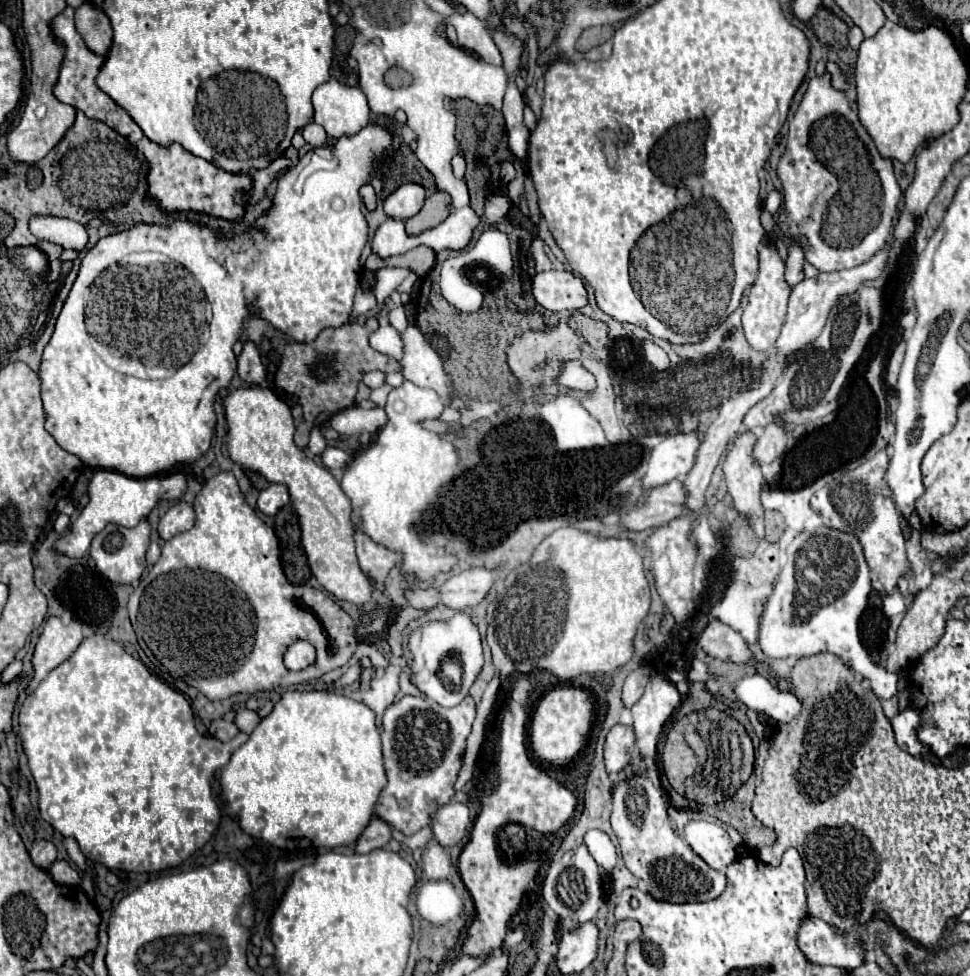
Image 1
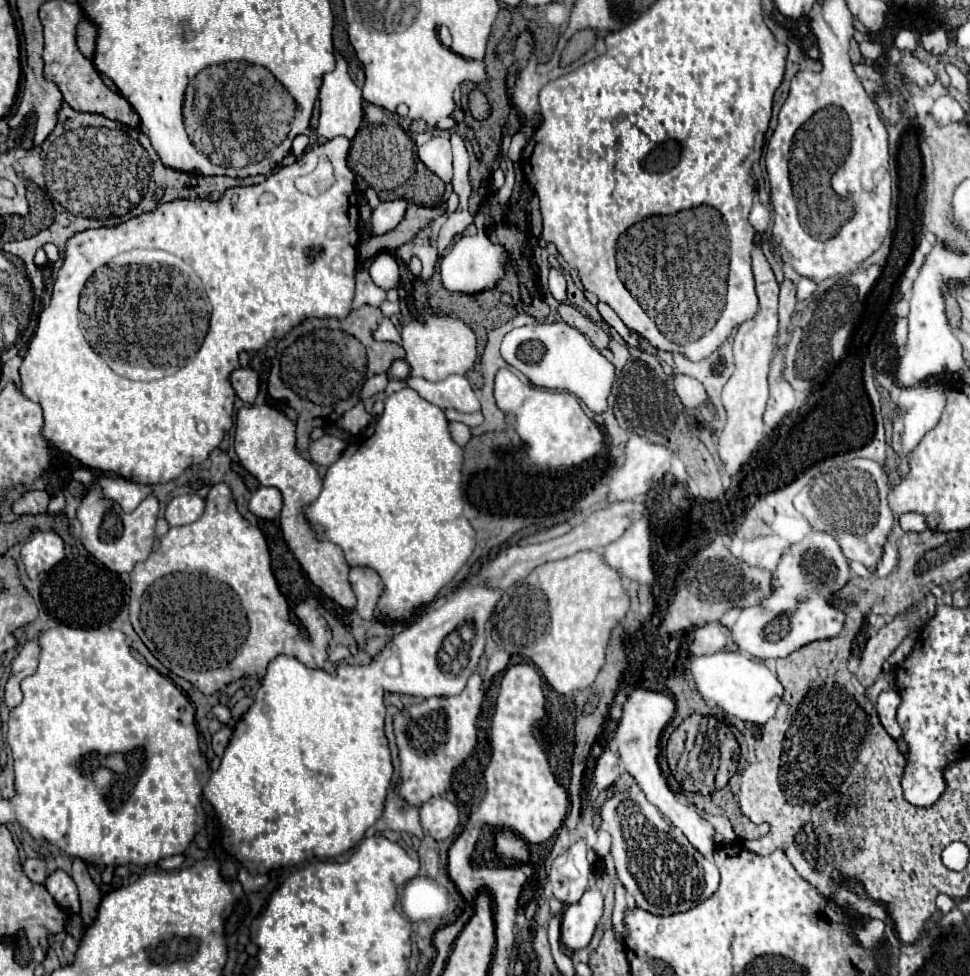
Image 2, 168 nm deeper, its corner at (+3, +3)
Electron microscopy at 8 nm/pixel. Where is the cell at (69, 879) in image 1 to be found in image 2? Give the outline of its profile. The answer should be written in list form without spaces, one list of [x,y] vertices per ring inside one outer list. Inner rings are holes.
[[[63,870],[53,872],[47,878],[45,888],[49,890],[49,894],[55,898],[55,902],[69,914],[77,914],[79,912],[79,898],[77,898],[77,886],[73,882],[73,878],[69,874],[65,874]]]

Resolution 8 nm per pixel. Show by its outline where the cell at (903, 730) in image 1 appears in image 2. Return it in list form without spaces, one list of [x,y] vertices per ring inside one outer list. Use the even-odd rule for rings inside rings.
[[[889,688],[885,692],[879,694],[877,698],[877,714],[879,714],[879,720],[883,724],[883,728],[897,740],[901,738],[901,728],[899,728],[899,722],[895,718],[895,712],[897,712],[897,706],[899,706],[901,698],[897,694],[897,690]]]

